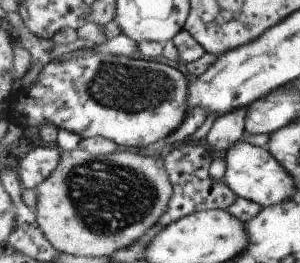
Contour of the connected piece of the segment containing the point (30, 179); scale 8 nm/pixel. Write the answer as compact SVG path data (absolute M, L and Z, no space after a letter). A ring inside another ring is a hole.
M41 146L17 161L17 172L26 189L37 189L46 182L62 162L62 151L51 146Z

